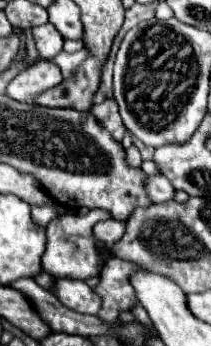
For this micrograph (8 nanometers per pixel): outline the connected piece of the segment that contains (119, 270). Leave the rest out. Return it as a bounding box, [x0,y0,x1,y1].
[95,257,137,325]

